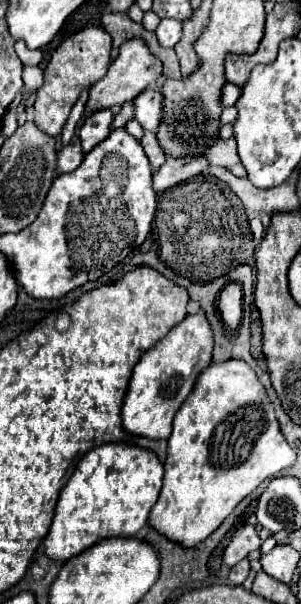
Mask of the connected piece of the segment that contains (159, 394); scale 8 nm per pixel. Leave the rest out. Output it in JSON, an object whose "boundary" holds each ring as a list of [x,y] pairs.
{"boundary":[[[205,312],[185,316],[183,322],[173,326],[155,346],[151,346],[141,356],[141,360],[133,368],[133,376],[121,410],[123,428],[137,436],[169,438],[173,416],[191,392],[199,372],[211,364],[211,352],[213,330],[209,330]]]}

